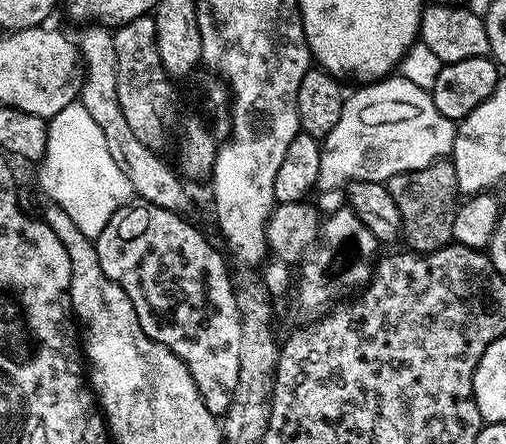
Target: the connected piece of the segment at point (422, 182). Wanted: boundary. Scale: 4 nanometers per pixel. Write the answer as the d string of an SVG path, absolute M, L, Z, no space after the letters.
M451 158L439 159L436 163L426 165L426 169L398 173L388 179L386 186L402 217L403 242L413 252L436 251L453 242L454 217L458 206L458 177L454 173Z

